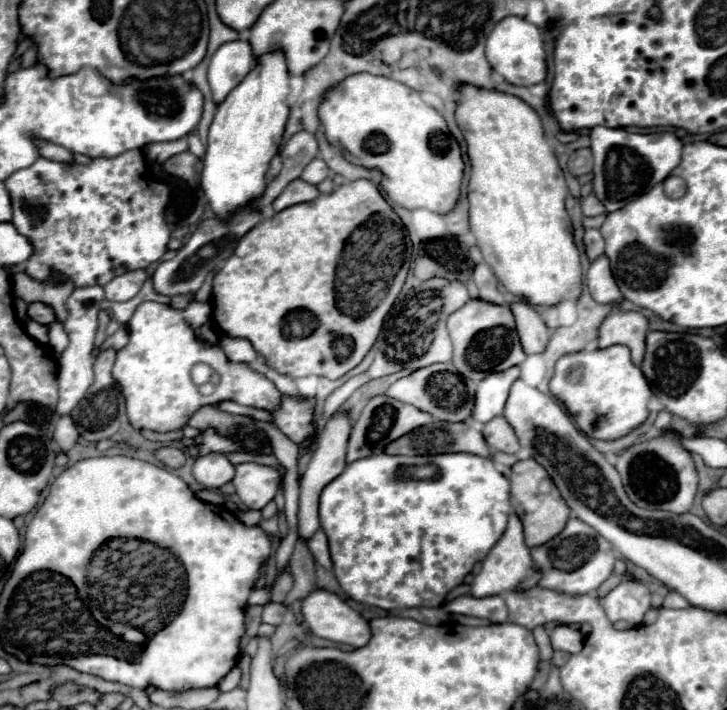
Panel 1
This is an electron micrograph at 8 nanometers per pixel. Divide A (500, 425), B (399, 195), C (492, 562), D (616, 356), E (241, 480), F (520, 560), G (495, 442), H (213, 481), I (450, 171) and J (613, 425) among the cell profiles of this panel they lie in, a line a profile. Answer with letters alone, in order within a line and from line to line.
A G
B I
C F
D J
E
H

